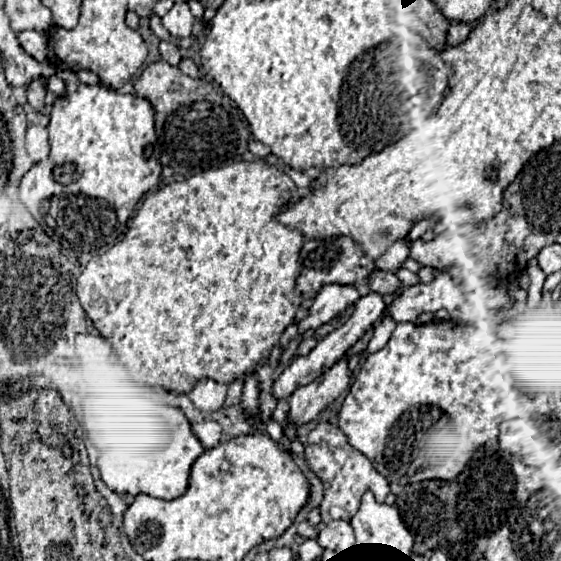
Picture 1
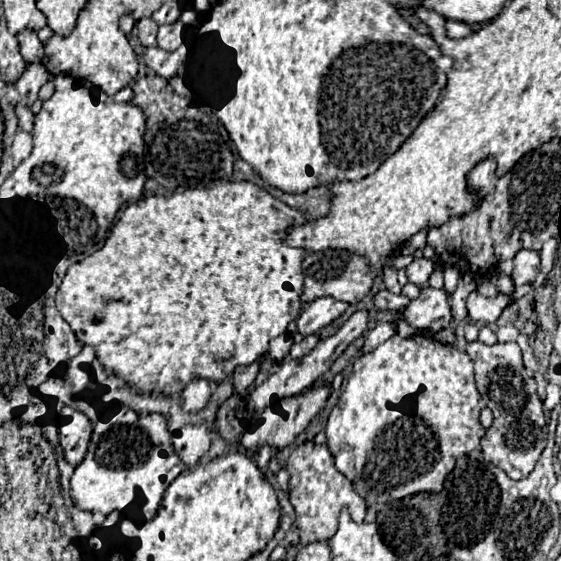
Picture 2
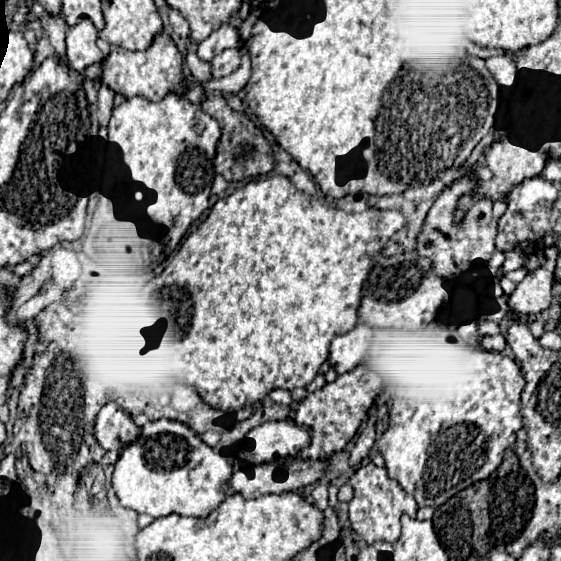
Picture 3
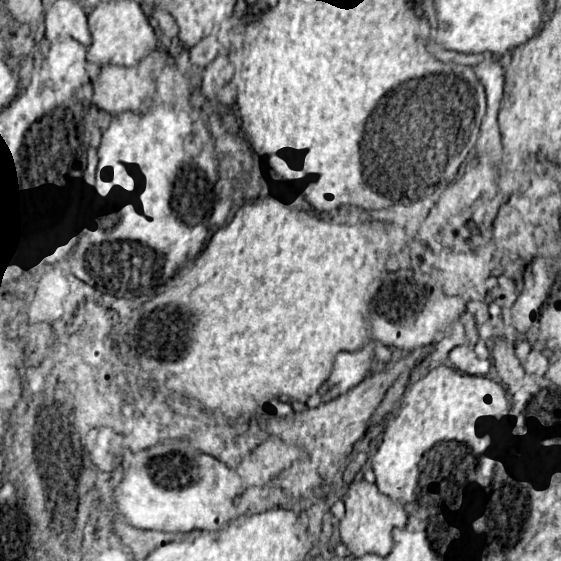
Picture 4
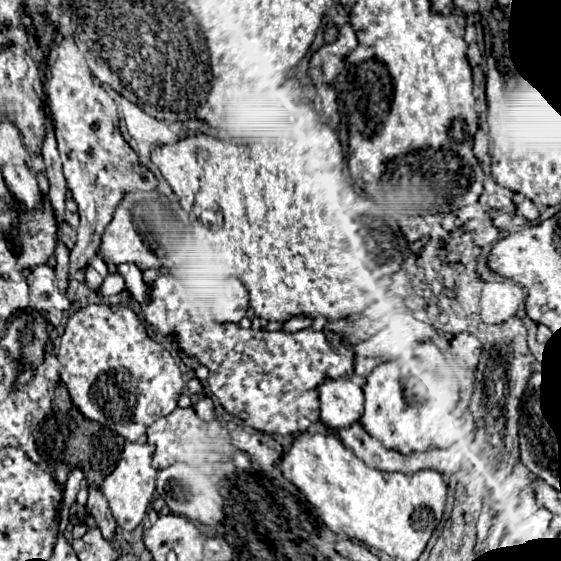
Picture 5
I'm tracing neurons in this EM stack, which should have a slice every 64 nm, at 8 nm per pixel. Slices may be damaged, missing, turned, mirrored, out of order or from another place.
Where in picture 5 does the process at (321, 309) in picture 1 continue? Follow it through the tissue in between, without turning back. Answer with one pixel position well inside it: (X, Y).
(230, 304)

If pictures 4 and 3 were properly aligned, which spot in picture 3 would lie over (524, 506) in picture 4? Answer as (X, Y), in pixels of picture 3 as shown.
(528, 495)

